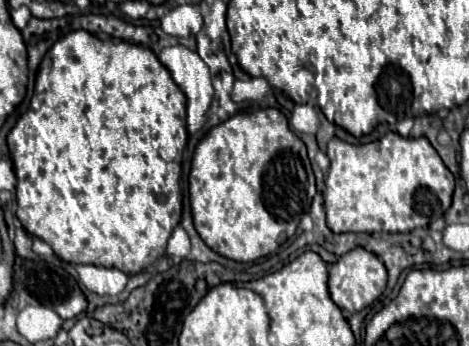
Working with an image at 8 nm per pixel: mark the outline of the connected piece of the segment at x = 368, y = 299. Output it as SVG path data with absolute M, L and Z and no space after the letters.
M355 247L353 251L339 257L337 263L329 269L329 293L333 303L345 311L345 313L357 313L363 311L367 305L371 305L385 289L387 285L387 269L381 263L381 259L363 247Z

